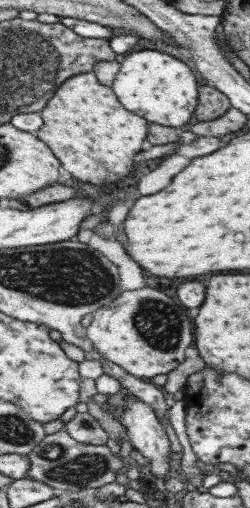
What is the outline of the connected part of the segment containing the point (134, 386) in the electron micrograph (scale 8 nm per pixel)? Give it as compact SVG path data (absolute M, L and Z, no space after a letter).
M101 360L101 369L104 375L116 379L122 389L128 390L132 396L147 404L153 410L159 423L164 420L164 415L169 409L155 384L126 373L122 368L108 360Z

